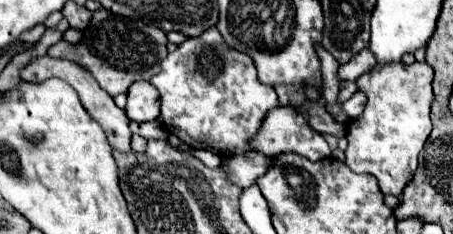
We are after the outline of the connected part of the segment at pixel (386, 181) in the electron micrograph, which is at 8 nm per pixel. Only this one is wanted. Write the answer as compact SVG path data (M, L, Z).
M386 63L386 65L376 65L372 71L364 73L356 85L358 91L362 91L368 97L364 113L348 123L346 139L348 139L348 149L346 149L346 165L354 173L370 173L378 179L380 191L390 193L390 195L400 195L406 183L412 179L416 167L418 167L418 155L432 131L432 121L430 121L430 107L432 107L432 67L428 63Z

